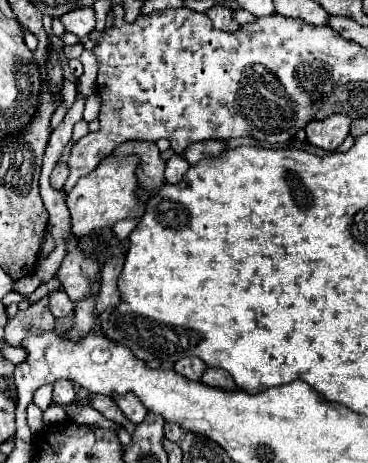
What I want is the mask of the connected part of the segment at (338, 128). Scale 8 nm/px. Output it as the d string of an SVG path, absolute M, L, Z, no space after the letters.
M333 114L323 120L313 120L305 126L307 142L323 150L337 150L347 138L349 126L351 126L351 118L343 114Z

